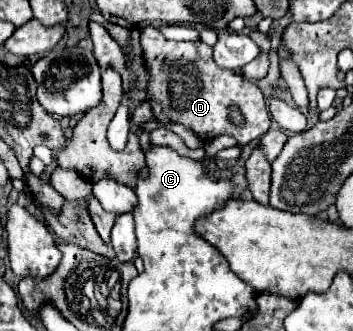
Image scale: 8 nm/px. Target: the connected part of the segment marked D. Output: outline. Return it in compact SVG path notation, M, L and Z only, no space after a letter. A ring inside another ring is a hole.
M146 26L140 34L140 46L144 52L144 64L150 74L150 80L146 88L148 98L132 112L132 122L136 126L148 120L156 120L152 112L152 104L160 104L172 124L182 124L190 128L204 142L216 136L228 134L236 138L238 146L244 146L270 130L272 120L266 110L264 92L252 80L242 78L240 72L220 68L214 62L212 50L208 52L208 48L202 42L194 42L194 44L174 42L174 40L164 38L160 30ZM186 64L188 68L182 68ZM230 104L238 104L238 108L242 110L246 118L246 124L242 128L232 126L228 122Z

